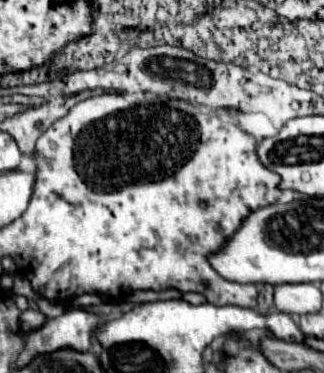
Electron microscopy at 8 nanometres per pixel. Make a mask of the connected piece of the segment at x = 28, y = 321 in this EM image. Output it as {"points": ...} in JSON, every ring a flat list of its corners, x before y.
{"points":[[32,308,24,310,22,316,20,316,20,324,22,324,24,332,28,332,30,328,40,328,44,322,46,322,46,316,38,310,32,310]]}

